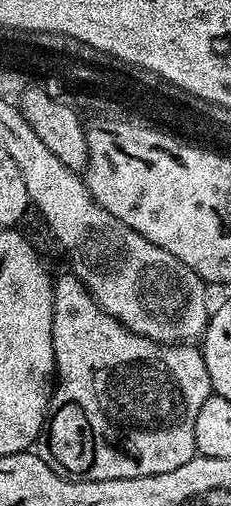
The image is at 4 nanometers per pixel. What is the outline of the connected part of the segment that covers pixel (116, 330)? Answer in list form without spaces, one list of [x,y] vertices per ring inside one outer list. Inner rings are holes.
[[[58,274],[53,284],[51,341],[57,369],[43,434],[35,444],[36,455],[51,469],[79,481],[151,477],[151,473],[179,469],[197,454],[195,417],[199,417],[203,401],[214,394],[204,354],[193,345],[162,345],[127,329],[89,296],[79,279],[64,274]]]

